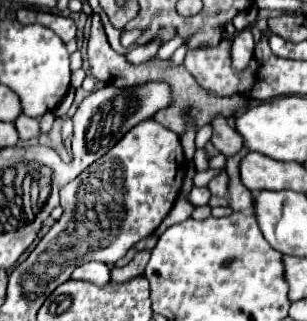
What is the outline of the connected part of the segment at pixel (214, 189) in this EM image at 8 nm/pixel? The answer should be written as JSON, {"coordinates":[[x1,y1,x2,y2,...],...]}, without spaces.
{"coordinates":[[228,174,216,176,216,178,208,184,212,196,228,196,228,182,230,182,230,180,228,180]]}

